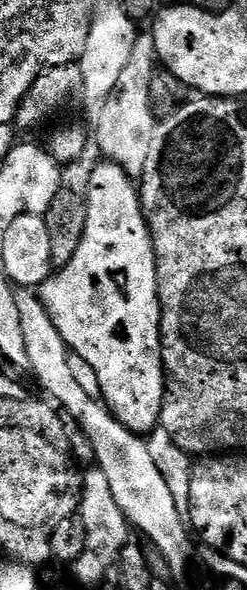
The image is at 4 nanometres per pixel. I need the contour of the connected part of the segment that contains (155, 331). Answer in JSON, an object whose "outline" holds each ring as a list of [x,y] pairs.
{"outline":[[[107,160],[101,161],[101,163],[101,166],[93,168],[92,175],[88,178],[88,190],[86,189],[88,211],[86,212],[86,232],[82,236],[82,244],[78,244],[78,252],[74,252],[74,260],[70,260],[70,264],[66,264],[66,268],[56,270],[52,277],[47,278],[39,286],[38,293],[40,303],[46,308],[50,320],[54,322],[54,328],[58,328],[58,332],[64,343],[68,345],[69,351],[82,356],[82,360],[86,360],[86,364],[90,364],[90,368],[94,368],[94,372],[98,372],[100,398],[104,405],[112,411],[112,415],[127,430],[141,436],[147,436],[160,426],[160,413],[164,403],[164,361],[160,358],[160,293],[156,287],[156,253],[148,225],[144,219],[144,210],[140,207],[140,195],[137,187],[122,167]]]}

